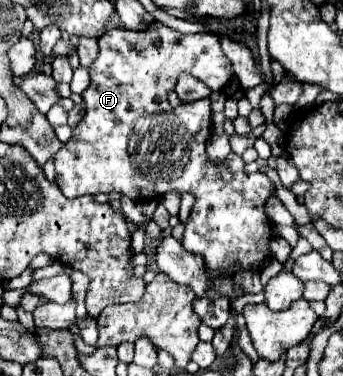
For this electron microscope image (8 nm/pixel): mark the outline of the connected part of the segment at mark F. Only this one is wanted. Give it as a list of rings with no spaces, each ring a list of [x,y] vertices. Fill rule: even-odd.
[[[156,23],[146,33],[128,31],[128,29],[112,29],[98,39],[98,57],[90,67],[90,85],[82,93],[86,103],[86,113],[78,127],[74,129],[74,137],[60,147],[54,155],[56,161],[56,183],[68,199],[82,195],[98,195],[98,193],[124,193],[130,199],[154,199],[170,191],[192,193],[196,197],[192,205],[192,213],[186,221],[186,227],[192,225],[192,253],[202,255],[210,273],[220,273],[222,269],[232,273],[232,263],[240,261],[242,267],[260,269],[262,261],[270,255],[268,243],[272,239],[272,223],[264,213],[264,203],[272,193],[274,185],[264,173],[246,173],[244,161],[240,155],[230,153],[226,159],[210,161],[206,155],[206,139],[210,135],[212,107],[210,101],[190,103],[172,107],[168,103],[168,93],[174,90],[176,77],[180,73],[190,73],[202,83],[206,83],[212,91],[220,91],[230,81],[232,63],[220,49],[220,39],[212,33],[194,33],[182,35],[172,31],[160,23]],[[162,37],[160,47],[152,47],[152,39]],[[228,169],[232,179],[226,183],[222,179],[222,171]]]

